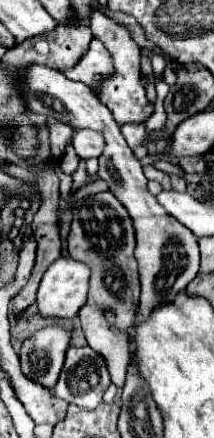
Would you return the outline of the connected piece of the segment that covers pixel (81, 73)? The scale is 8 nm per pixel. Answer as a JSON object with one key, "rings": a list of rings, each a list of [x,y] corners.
{"rings":[[[93,38],[89,52],[79,60],[77,66],[69,68],[69,72],[65,76],[69,80],[77,80],[87,86],[97,86],[113,74],[115,74],[115,68],[113,68],[111,54],[107,52],[107,48],[103,46],[101,40]]]}

